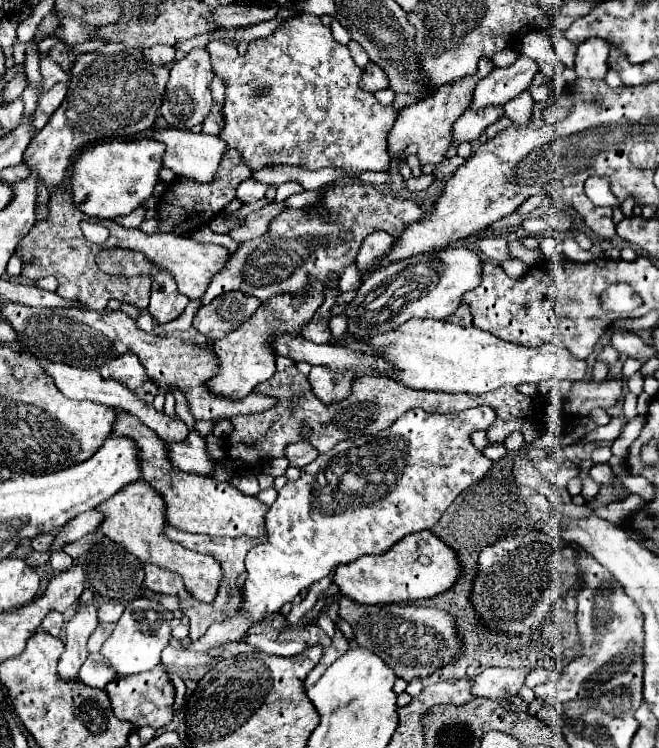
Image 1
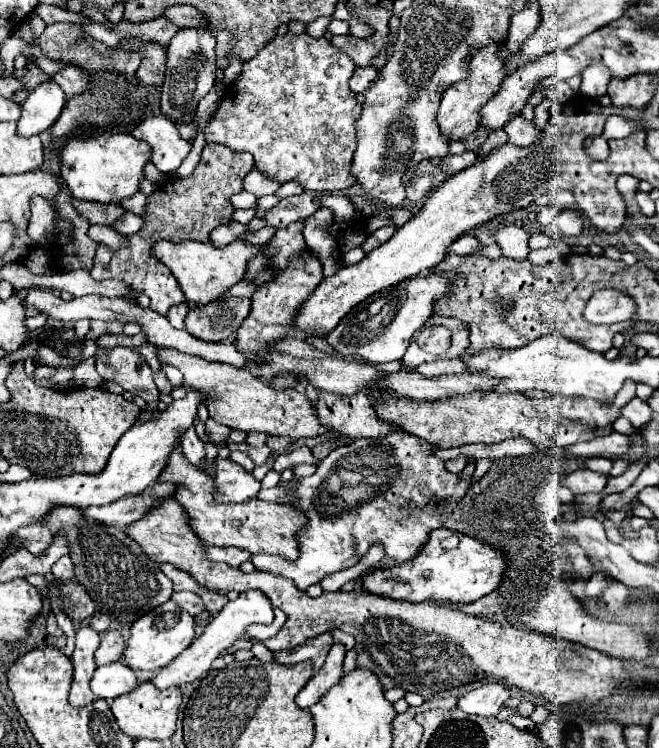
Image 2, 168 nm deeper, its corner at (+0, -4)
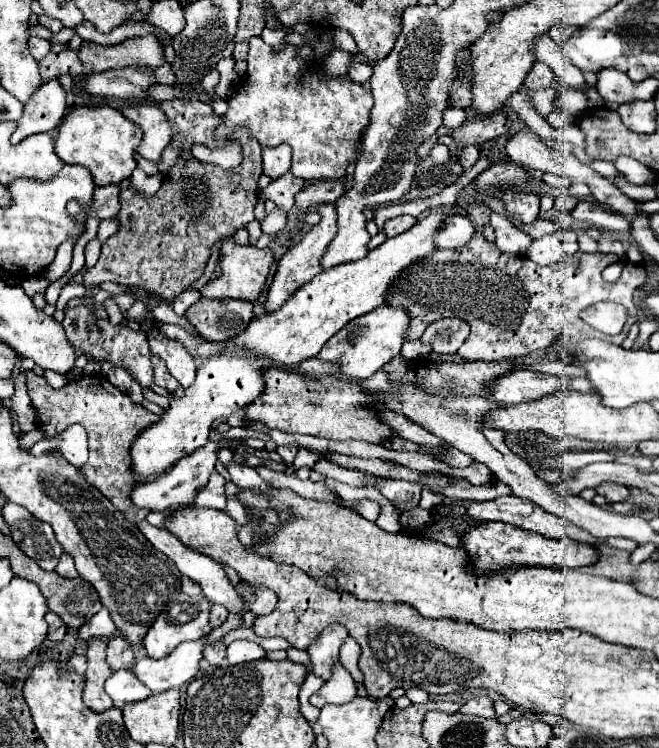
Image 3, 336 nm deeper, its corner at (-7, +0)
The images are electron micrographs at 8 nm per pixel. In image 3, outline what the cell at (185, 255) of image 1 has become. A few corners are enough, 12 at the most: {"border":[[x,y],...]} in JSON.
{"border":[[224,239],[210,299],[256,301],[274,255]]}

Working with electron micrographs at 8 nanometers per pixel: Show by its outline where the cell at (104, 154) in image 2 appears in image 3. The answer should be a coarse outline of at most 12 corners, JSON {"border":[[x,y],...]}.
{"border":[[74,107],[54,151],[112,185],[136,169],[142,129],[112,107]]}

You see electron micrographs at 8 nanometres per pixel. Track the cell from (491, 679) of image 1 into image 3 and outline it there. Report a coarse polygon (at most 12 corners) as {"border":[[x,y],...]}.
{"border":[[484,695],[466,701],[460,713],[496,717],[492,699]]}

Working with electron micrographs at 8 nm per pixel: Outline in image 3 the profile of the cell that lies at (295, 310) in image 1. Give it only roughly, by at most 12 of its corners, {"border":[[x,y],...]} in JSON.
{"border":[[318,205],[320,221],[278,261],[266,311],[320,273],[336,235],[336,205]]}

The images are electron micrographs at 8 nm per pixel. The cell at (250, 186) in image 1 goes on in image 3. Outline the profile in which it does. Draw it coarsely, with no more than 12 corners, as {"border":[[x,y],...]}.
{"border":[[288,145],[264,147],[264,173],[272,179],[290,169]]}

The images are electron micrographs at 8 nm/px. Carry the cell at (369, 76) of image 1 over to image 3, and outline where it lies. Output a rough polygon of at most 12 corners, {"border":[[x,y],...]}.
{"border":[[352,61],[348,77],[366,83],[372,77],[370,63]]}

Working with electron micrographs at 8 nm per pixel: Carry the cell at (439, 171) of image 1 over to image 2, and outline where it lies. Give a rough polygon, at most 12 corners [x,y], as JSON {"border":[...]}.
{"border":[[471,151],[445,155],[441,169],[447,175],[473,165],[477,155]]}

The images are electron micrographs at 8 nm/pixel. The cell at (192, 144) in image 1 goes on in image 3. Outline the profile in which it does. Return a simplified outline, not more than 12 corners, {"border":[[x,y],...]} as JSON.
{"border":[[154,103],[126,105],[142,129],[136,151],[158,163],[170,141],[166,115]]}

